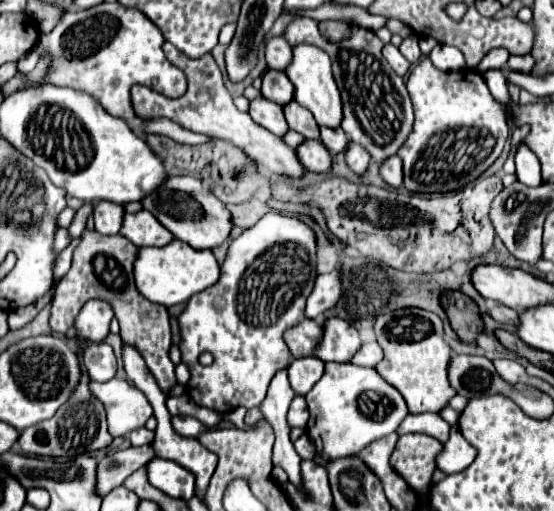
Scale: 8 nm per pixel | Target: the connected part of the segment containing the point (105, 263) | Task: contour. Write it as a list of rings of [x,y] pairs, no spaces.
[[[84,230],[80,244],[76,246],[74,254],[72,254],[72,268],[70,272],[58,282],[56,292],[54,292],[54,300],[52,300],[52,308],[50,308],[50,328],[52,332],[58,334],[66,334],[68,328],[72,328],[76,314],[80,312],[80,308],[92,300],[104,300],[112,306],[116,320],[120,322],[120,336],[122,342],[128,346],[134,346],[148,370],[154,374],[158,386],[164,390],[164,394],[168,394],[168,390],[176,384],[176,376],[174,376],[174,364],[168,358],[168,350],[170,350],[170,318],[164,306],[160,304],[152,304],[150,300],[146,300],[134,286],[134,278],[132,278],[132,264],[136,260],[138,248],[124,238],[122,234],[114,234],[114,236],[102,236],[94,230]]]

